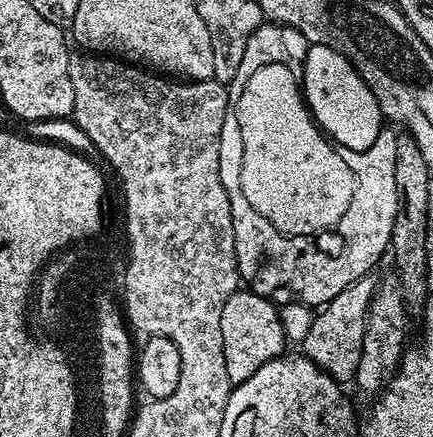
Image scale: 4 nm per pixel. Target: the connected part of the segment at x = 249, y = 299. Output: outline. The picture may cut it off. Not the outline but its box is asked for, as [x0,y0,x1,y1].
[220,287,288,386]

